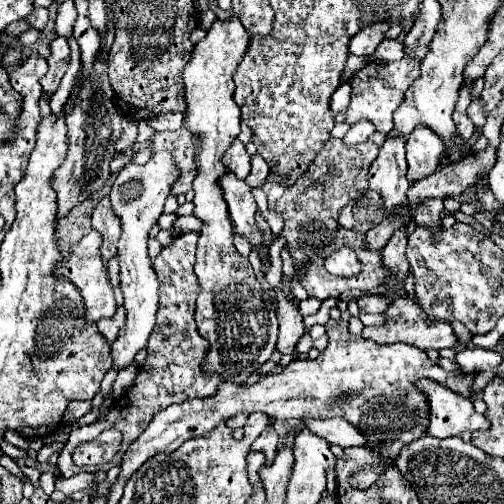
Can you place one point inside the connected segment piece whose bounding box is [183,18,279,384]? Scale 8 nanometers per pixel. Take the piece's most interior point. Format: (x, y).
(234, 314)

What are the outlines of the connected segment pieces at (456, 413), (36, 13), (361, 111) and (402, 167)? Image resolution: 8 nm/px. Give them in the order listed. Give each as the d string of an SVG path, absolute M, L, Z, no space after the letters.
M421 380L423 392L431 404L431 424L427 434L435 438L461 436L465 430L487 430L489 420L483 414L477 414L473 402L461 394L451 392L449 388Z
M35 8L35 10L31 12L31 16L29 16L25 22L27 22L31 28L43 30L43 28L45 28L45 24L47 24L47 18L49 18L47 8Z
M403 56L397 62L369 62L365 68L361 68L351 80L351 104L345 112L345 122L349 126L357 124L359 120L369 120L377 132L387 134L393 128L393 112L403 102L403 96L411 82L419 78L419 62L421 60L409 60L409 56Z
M385 140L379 156L369 168L369 188L377 190L383 196L385 208L389 214L397 212L405 204L409 180L407 180L407 162L405 162L405 140Z

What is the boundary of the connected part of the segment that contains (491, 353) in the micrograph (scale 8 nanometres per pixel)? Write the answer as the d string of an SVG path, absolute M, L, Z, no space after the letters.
M465 348L457 352L455 362L465 372L483 372L493 366L501 364L501 354L495 350L481 350L481 348Z

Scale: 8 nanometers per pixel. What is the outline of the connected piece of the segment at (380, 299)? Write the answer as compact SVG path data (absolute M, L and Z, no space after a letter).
M365 294L357 300L357 304L359 304L361 312L373 312L373 314L385 312L387 310L387 296L383 296L383 294Z

